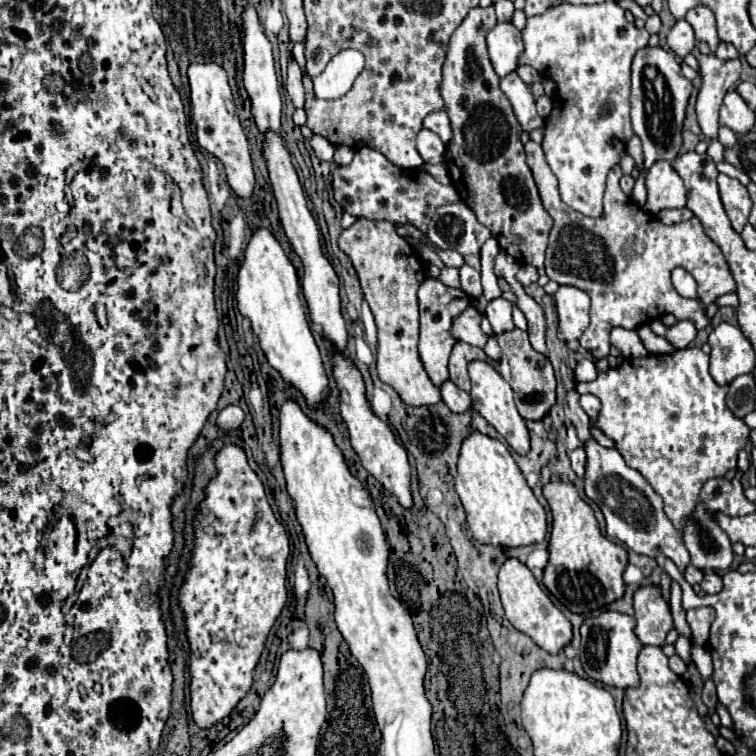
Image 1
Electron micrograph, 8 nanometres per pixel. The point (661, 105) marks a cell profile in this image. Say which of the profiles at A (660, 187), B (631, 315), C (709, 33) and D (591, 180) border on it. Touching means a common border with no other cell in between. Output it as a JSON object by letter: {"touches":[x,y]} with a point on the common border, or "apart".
{"A":{"touches":[644,181]},"B":{"touches":[635,202]},"C":"apart","D":{"touches":[629,88]}}

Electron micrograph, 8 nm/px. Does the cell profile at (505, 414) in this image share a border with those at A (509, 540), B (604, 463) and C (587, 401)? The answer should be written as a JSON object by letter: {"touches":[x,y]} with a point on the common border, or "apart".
{"A":{"touches":[507,445]},"B":"apart","C":"apart"}

